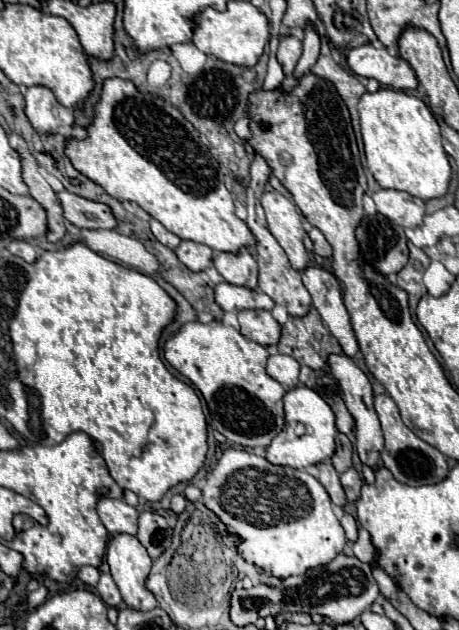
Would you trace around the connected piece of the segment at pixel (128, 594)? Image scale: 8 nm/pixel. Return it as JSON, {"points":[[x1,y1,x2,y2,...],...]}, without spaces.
{"points":[[113,535,107,545,105,561,111,577,115,579,123,601,137,611,149,611,157,607,157,599,145,587,151,571,151,557,147,549,133,535]]}

